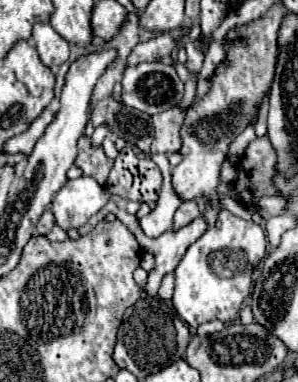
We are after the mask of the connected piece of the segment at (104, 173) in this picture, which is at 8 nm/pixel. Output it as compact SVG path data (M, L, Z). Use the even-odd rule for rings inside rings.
M81 137L79 155L77 155L75 165L83 169L83 175L91 175L101 185L105 185L105 181L109 177L109 169L113 167L113 159L109 159L101 147L93 149L89 143L89 137Z

